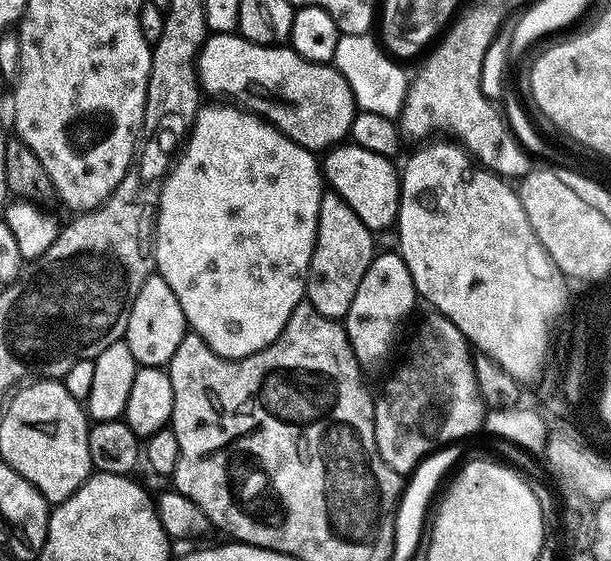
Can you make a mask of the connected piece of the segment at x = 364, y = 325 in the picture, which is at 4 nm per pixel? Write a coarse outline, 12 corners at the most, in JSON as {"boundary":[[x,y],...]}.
{"boundary":[[376,254],[345,320],[360,367],[394,349],[417,296],[402,255]]}

